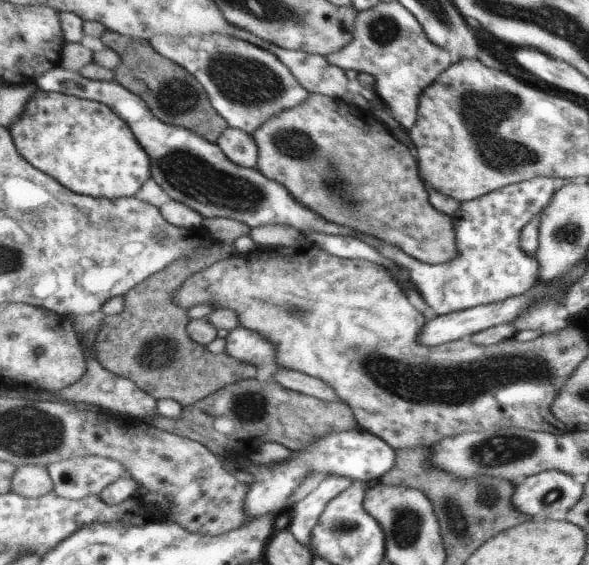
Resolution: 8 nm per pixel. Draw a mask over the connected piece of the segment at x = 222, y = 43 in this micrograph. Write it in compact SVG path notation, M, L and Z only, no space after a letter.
M211 33L201 36L150 38L155 50L178 63L201 84L209 95L211 106L229 126L252 135L269 117L306 101L310 92L291 74L278 55L231 35Z

